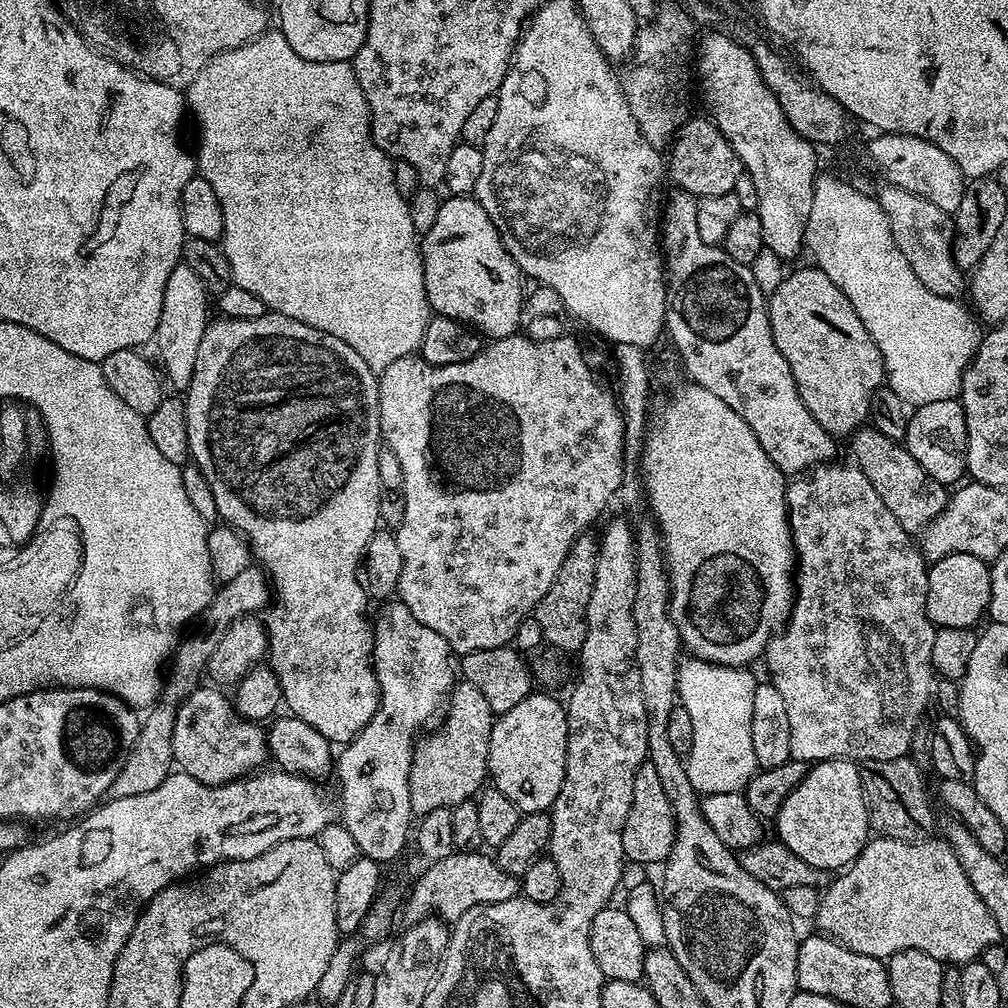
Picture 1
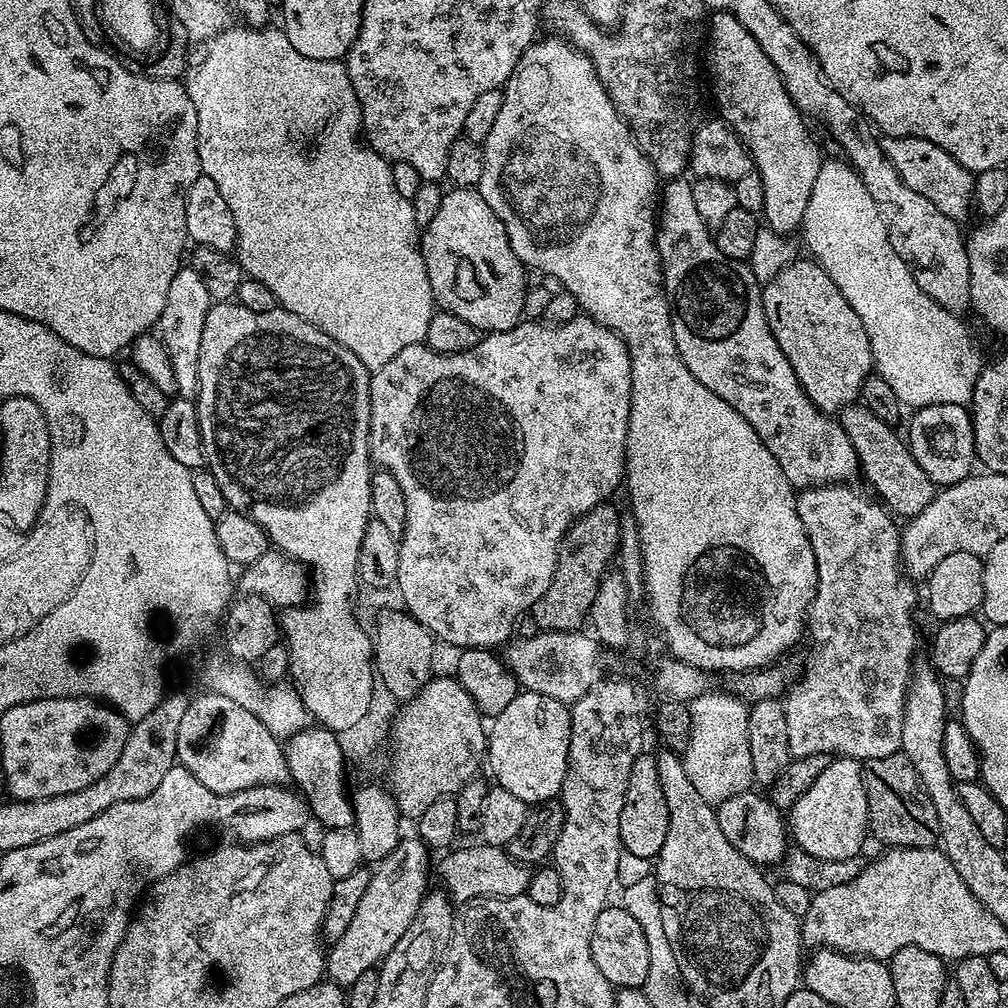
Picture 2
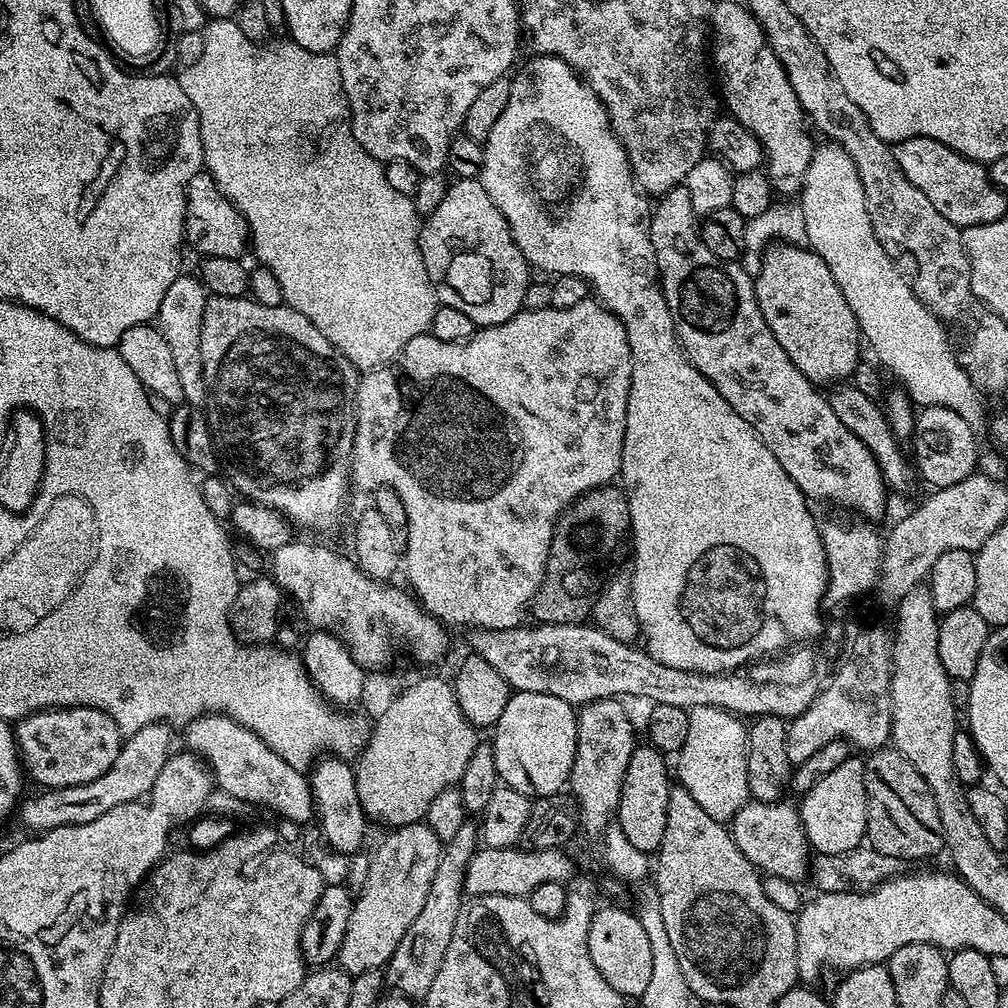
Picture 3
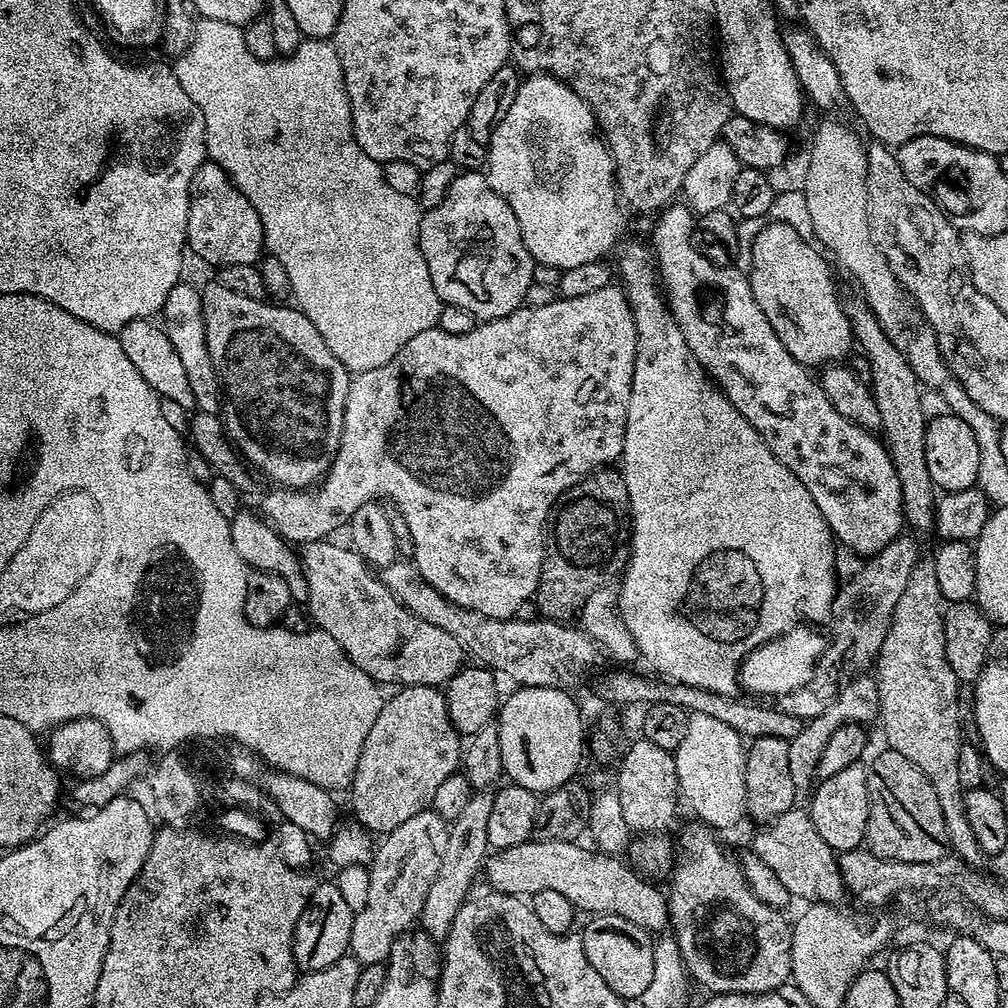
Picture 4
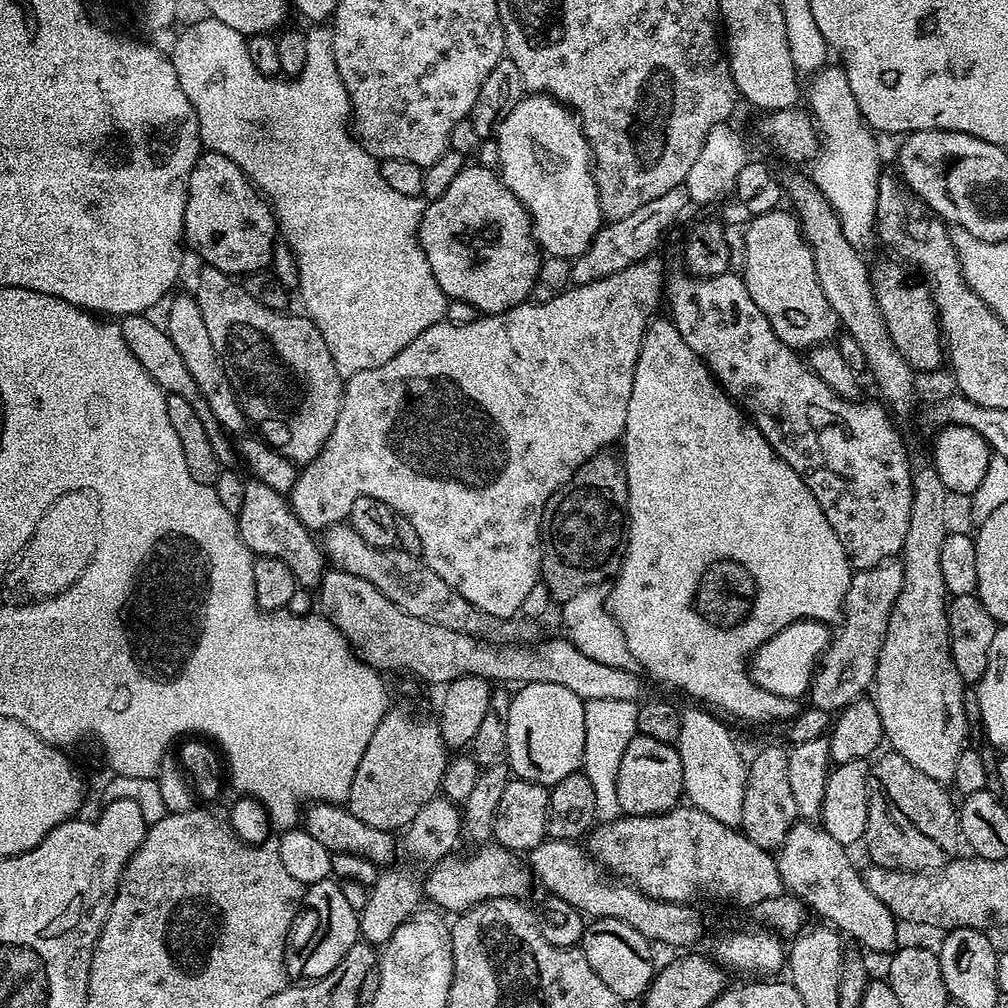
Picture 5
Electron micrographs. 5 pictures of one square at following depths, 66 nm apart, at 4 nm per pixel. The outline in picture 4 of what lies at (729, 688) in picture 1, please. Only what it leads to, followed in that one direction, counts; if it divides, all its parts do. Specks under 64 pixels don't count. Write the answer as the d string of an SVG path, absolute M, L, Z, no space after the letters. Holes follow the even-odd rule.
M691 714L688 718L686 738L682 738L682 746L678 753L678 767L682 785L683 803L696 808L695 819L707 824L713 830L732 828L740 819L745 819L748 803L746 802L746 740L738 735L730 726L710 718L706 714Z

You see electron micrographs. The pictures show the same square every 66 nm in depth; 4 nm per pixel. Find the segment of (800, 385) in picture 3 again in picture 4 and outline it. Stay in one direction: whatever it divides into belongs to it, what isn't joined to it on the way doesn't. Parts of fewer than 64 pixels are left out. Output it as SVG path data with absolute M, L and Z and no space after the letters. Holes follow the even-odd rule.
M674 202L667 205L657 215L658 220L652 232L653 245L651 244L658 276L662 281L663 291L666 293L668 309L674 314L682 334L686 338L686 346L690 346L694 358L698 358L698 362L702 365L705 372L712 377L720 391L724 393L725 398L739 410L742 418L746 418L746 422L750 422L750 426L754 426L754 430L758 430L758 434L766 442L766 446L770 446L774 458L778 458L778 462L782 462L782 466L786 466L786 470L790 470L790 474L794 474L794 478L798 478L798 482L802 482L802 486L806 486L806 490L810 490L810 498L814 498L815 504L818 505L818 510L822 510L822 518L826 518L828 528L832 531L833 537L841 545L844 543L850 551L857 552L860 558L878 555L886 546L890 546L890 542L894 542L896 537L901 535L906 528L904 523L904 507L902 506L902 486L898 480L892 455L888 452L887 444L884 443L883 439L875 431L863 428L846 418L842 418L842 414L838 414L838 410L834 410L830 398L826 398L826 394L820 389L819 379L815 375L811 376L808 373L811 371L805 365L799 364L788 353L786 346L782 346L778 334L770 326L766 314L762 314L762 310L758 310L758 302L754 302L752 291L748 285L747 275L735 266L714 264L701 254L695 242L695 217L695 213L683 203Z

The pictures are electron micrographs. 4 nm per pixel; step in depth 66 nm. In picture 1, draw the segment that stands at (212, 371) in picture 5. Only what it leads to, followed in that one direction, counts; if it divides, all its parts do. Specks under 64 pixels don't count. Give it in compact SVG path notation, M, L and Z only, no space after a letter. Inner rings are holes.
M181 262L174 270L170 270L170 278L166 278L166 294L162 294L162 318L158 318L154 345L156 344L157 350L160 351L159 367L162 369L167 383L171 387L173 384L174 387L180 388L176 390L188 389L194 378L194 361L198 358L198 346L202 342L202 334L210 323L208 299L210 299L210 293L205 288L202 278L198 278L198 274L194 274L194 270L190 270L188 264Z

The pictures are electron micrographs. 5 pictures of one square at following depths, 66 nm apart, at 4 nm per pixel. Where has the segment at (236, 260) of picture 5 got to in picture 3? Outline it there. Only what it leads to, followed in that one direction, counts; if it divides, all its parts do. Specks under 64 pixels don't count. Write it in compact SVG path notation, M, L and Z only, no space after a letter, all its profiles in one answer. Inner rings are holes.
M207 170L194 174L188 183L184 235L187 243L192 243L200 251L201 257L217 256L234 260L243 257L244 248L246 252L249 247L248 224L243 214L220 193L219 186Z

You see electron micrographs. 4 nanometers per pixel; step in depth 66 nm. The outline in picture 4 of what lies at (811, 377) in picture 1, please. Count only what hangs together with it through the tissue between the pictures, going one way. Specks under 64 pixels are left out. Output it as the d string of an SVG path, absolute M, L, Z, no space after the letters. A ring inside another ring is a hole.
M768 222L758 238L754 238L752 266L746 272L758 310L766 314L782 346L805 366L827 366L843 361L854 348L852 327L844 312L842 296L836 293L829 261L826 256L824 261L823 255L825 253L815 243L803 240L794 226Z

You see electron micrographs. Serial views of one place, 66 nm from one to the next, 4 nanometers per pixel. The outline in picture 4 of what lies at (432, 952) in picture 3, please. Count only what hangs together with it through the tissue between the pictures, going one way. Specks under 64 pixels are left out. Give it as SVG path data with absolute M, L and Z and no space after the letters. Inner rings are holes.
M473 791L470 802L466 802L466 810L462 810L462 814L458 814L458 818L454 818L448 825L446 854L442 854L442 866L438 866L438 878L434 878L434 883L430 886L430 894L426 894L426 902L422 906L418 921L419 927L424 927L425 934L430 939L436 940L436 942L443 942L447 938L450 926L454 922L454 914L458 914L458 910L462 907L465 900L469 899L470 893L473 891L473 889L471 890L472 883L475 882L476 876L478 880L484 866L484 861L490 855L488 827L493 807L494 795L491 791Z

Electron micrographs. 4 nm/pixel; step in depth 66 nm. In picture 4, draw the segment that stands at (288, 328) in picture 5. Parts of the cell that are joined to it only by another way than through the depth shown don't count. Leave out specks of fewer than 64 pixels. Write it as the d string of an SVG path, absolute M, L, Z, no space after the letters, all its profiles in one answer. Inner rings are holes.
M218 282L203 285L200 297L202 298L202 314L206 326L206 346L210 350L210 362L214 362L216 377L219 378L227 399L229 396L232 399L233 406L238 411L245 412L245 430L260 443L249 446L249 458L254 460L261 470L268 474L270 479L277 480L275 482L277 485L301 490L315 485L317 481L326 475L328 467L332 465L334 458L338 454L344 415L346 414L346 398L350 394L353 373L349 372L346 366L342 366L342 362L338 362L338 358L334 358L334 354L330 354L330 346L326 346L326 342L322 342L322 334L318 334L318 330L314 330L314 322L310 322L310 318L306 318L306 314L302 314L300 309L295 306L289 306L289 308L284 308L279 312L275 308L277 305L267 299L246 298L246 294L238 294L235 290L230 290Z

